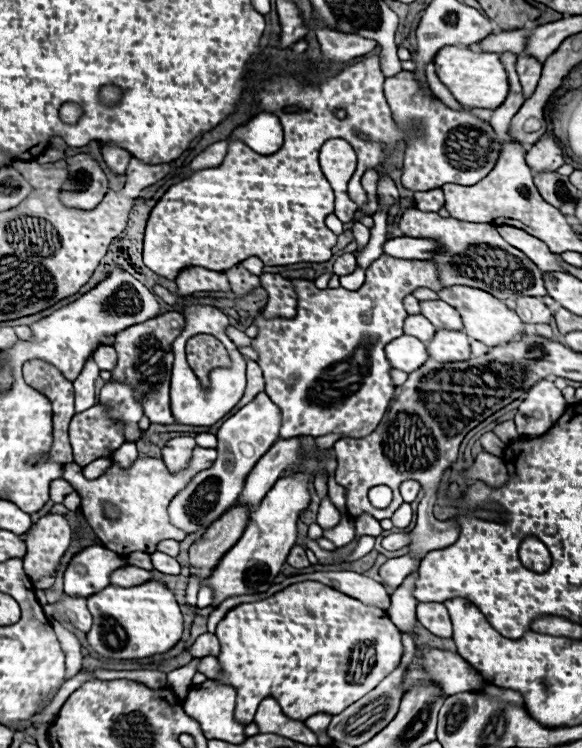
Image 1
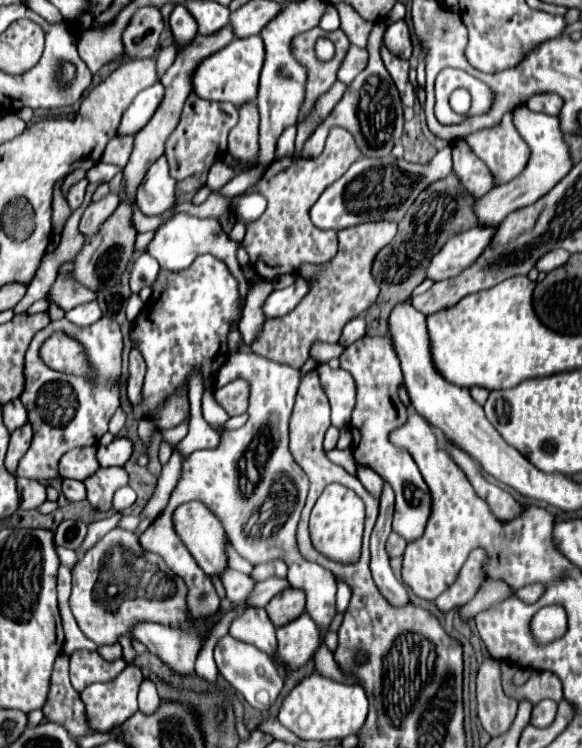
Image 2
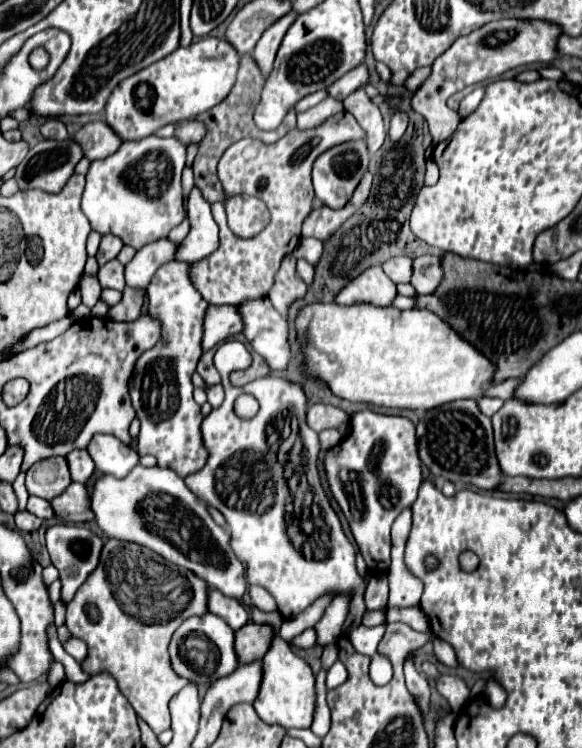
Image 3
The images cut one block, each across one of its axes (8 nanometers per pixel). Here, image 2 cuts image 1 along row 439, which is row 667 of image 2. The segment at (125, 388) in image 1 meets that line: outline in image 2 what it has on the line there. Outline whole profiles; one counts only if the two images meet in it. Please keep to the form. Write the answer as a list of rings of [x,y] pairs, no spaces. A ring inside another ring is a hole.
[[[128,664],[114,680],[90,684],[80,696],[86,704],[88,724],[96,732],[110,732],[120,726],[132,712],[138,710],[136,692],[142,682],[142,672],[136,664]]]

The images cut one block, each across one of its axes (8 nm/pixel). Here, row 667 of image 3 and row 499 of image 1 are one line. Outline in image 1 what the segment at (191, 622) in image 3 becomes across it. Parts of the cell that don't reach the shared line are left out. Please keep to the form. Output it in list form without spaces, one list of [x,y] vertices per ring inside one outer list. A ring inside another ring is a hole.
[[[260,392],[252,402],[240,408],[234,416],[230,416],[218,430],[218,458],[216,462],[198,472],[184,490],[180,490],[168,506],[170,522],[180,528],[184,534],[202,534],[214,520],[218,520],[228,506],[234,506],[240,492],[244,490],[246,476],[256,466],[256,462],[270,450],[276,442],[280,430],[280,410],[266,392]]]

